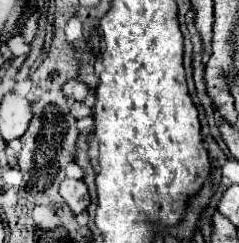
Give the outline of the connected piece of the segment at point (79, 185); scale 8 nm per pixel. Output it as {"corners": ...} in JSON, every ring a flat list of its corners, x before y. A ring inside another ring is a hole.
{"corners":[[63,180,61,184,61,196,65,198,65,202,71,206,71,210,75,214,83,212,89,204,91,204,91,198,89,198,89,190,87,190,87,184,83,180]]}

